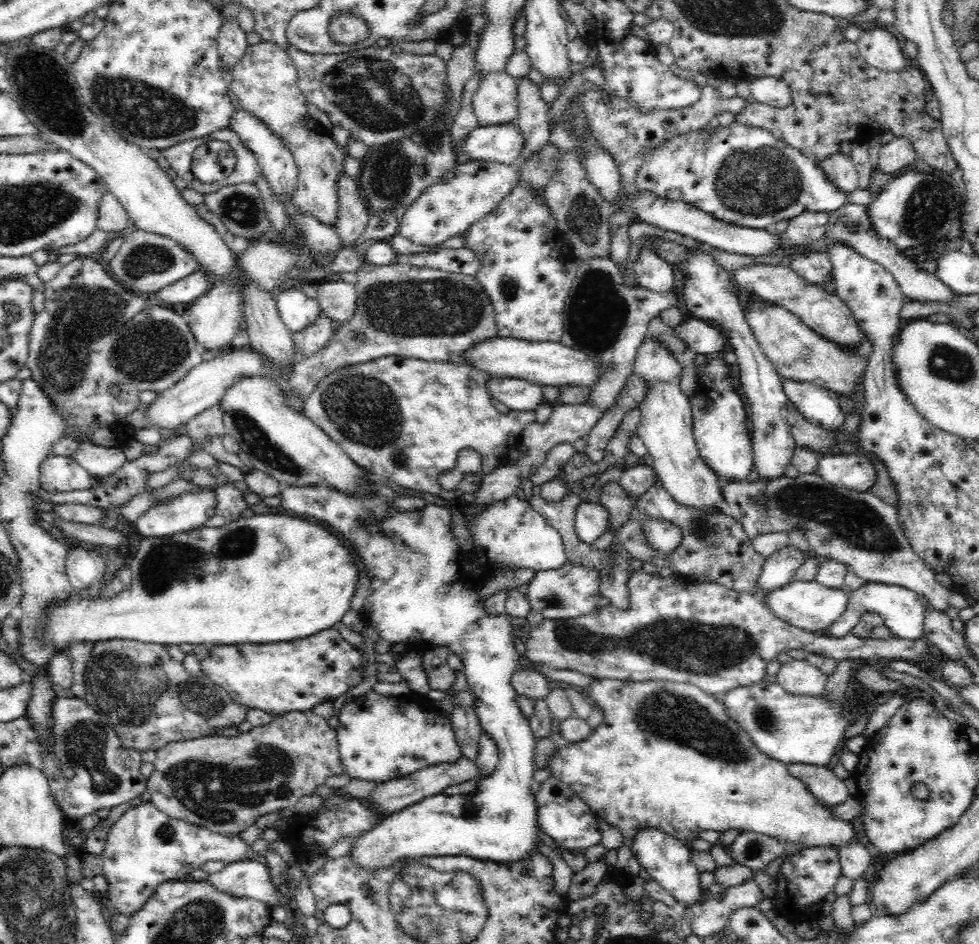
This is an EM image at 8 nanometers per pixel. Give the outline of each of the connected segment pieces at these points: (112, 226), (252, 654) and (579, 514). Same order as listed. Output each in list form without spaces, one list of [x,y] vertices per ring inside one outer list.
[[[108,189],[103,196],[100,196],[96,226],[99,230],[110,233],[131,228],[129,214],[121,205],[121,202]]]
[[[326,628],[312,636],[306,636],[306,638],[299,638],[292,640],[292,642],[276,642],[276,644],[232,644],[222,645],[214,644],[210,646],[210,650],[204,654],[204,658],[198,658],[200,668],[204,676],[210,678],[210,680],[217,686],[223,693],[228,693],[232,702],[242,705],[249,709],[263,710],[271,715],[283,715],[292,711],[307,711],[313,709],[317,704],[322,704],[326,701],[333,701],[341,694],[344,694],[346,690],[350,690],[352,686],[358,686],[360,684],[361,675],[363,672],[363,653],[362,649],[350,644],[337,630],[333,628]]]
[[[586,499],[576,508],[575,532],[585,545],[592,545],[609,528],[610,513],[600,502]]]

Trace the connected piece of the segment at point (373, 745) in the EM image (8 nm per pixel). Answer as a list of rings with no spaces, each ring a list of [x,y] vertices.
[[[374,690],[364,695],[366,698],[360,704],[348,702],[338,713],[339,755],[351,779],[386,783],[428,766],[456,762],[462,756],[451,719],[442,718],[427,698],[418,706],[416,702],[388,698]]]

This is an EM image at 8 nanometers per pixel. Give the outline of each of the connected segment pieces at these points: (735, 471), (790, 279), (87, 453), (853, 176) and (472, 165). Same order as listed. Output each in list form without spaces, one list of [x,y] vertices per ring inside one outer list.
[[[724,353],[708,355],[706,362],[696,368],[696,386],[692,405],[693,433],[702,461],[720,480],[742,481],[747,478],[754,464],[749,423],[743,400],[732,384],[730,374],[734,369],[724,358]]]
[[[786,263],[780,266],[759,266],[756,264],[750,268],[740,268],[738,272],[732,275],[739,290],[743,292],[751,290],[751,292],[755,292],[758,298],[764,299],[766,302],[780,304],[792,314],[799,316],[802,322],[816,334],[840,346],[852,348],[864,340],[850,309],[842,303],[840,297],[833,293],[832,289],[806,283]]]
[[[83,441],[71,457],[94,478],[108,477],[127,462],[122,449],[94,446],[88,441]]]
[[[836,153],[819,163],[827,179],[842,192],[852,192],[859,188],[858,175],[850,155]]]
[[[471,161],[456,167],[455,177],[429,186],[410,206],[399,214],[398,233],[414,245],[437,246],[464,232],[482,216],[486,216],[511,188],[521,184],[518,161],[510,165],[497,162]]]

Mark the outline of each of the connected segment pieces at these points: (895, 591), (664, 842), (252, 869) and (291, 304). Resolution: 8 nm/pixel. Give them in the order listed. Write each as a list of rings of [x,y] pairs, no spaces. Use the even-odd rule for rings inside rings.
[[[870,581],[864,582],[859,588],[850,592],[845,612],[828,627],[828,632],[834,638],[846,636],[846,634],[850,634],[850,630],[855,627],[855,624],[860,622],[861,616],[868,612],[880,616],[890,633],[897,636],[898,639],[915,641],[923,638],[925,609],[920,596],[904,586]]]
[[[640,828],[632,836],[631,850],[633,856],[641,867],[656,879],[661,887],[679,904],[684,904],[690,914],[697,910],[691,910],[692,905],[700,906],[708,898],[708,890],[702,889],[700,873],[690,858],[691,850],[676,837],[668,835],[664,831],[652,828]]]
[[[246,858],[227,863],[219,872],[212,873],[207,882],[230,896],[252,898],[276,906],[276,892],[263,861]]]
[[[299,286],[280,292],[275,305],[291,333],[300,332],[304,327],[314,324],[322,314],[317,299],[308,297]]]

